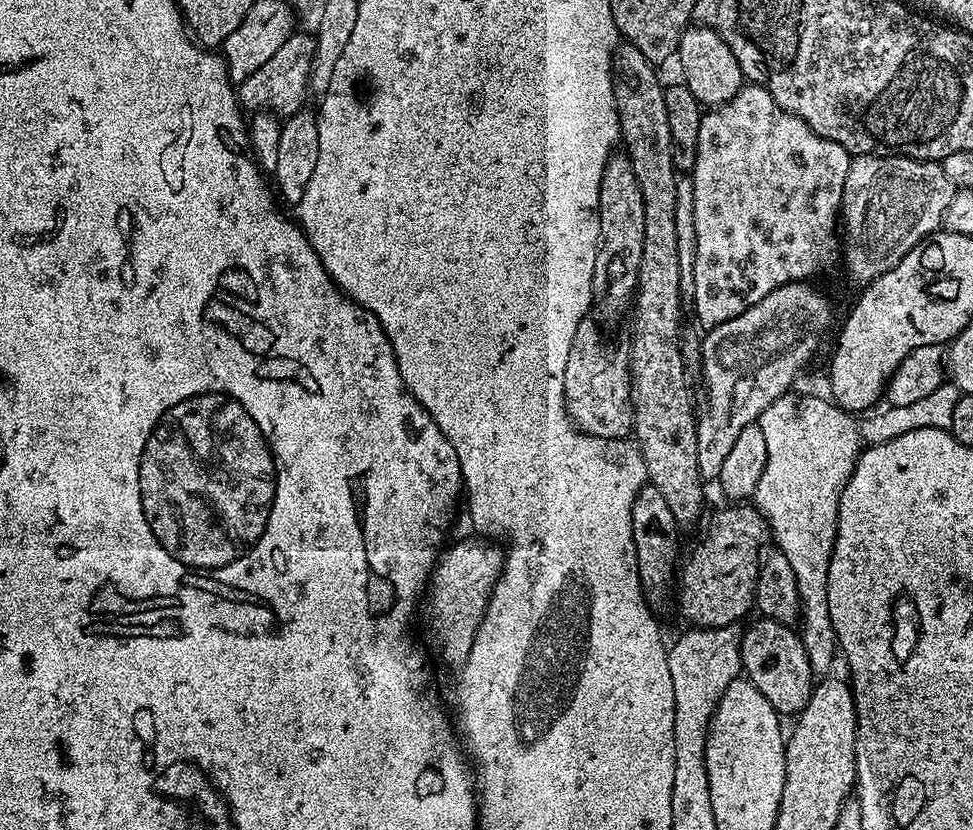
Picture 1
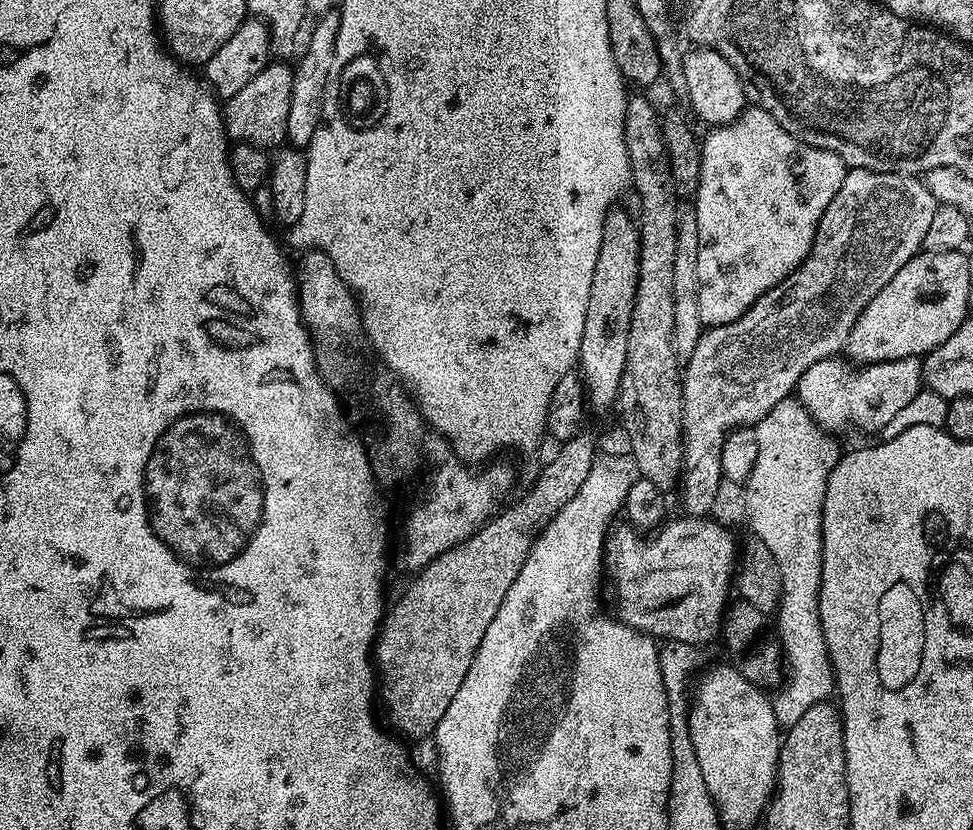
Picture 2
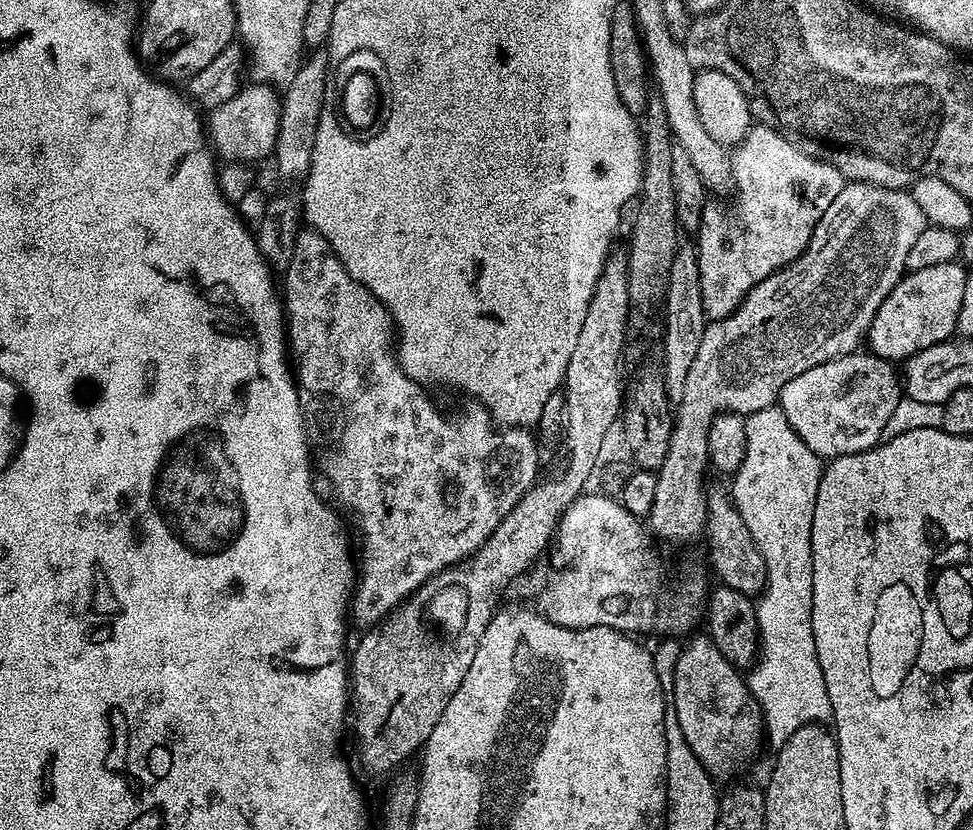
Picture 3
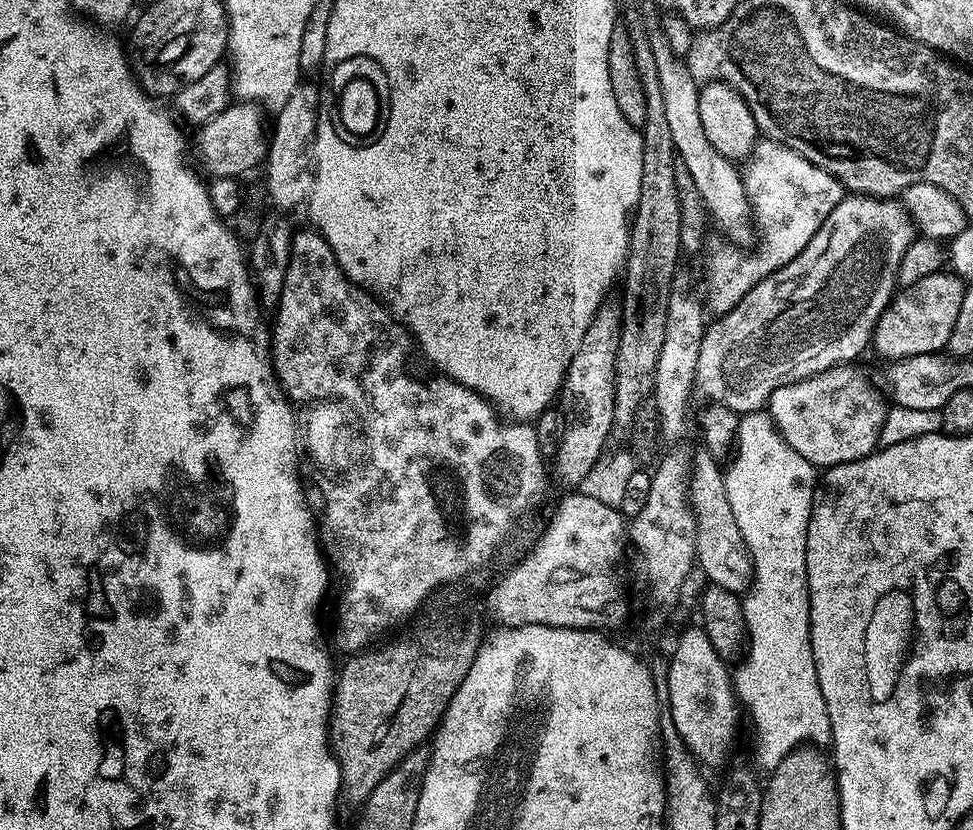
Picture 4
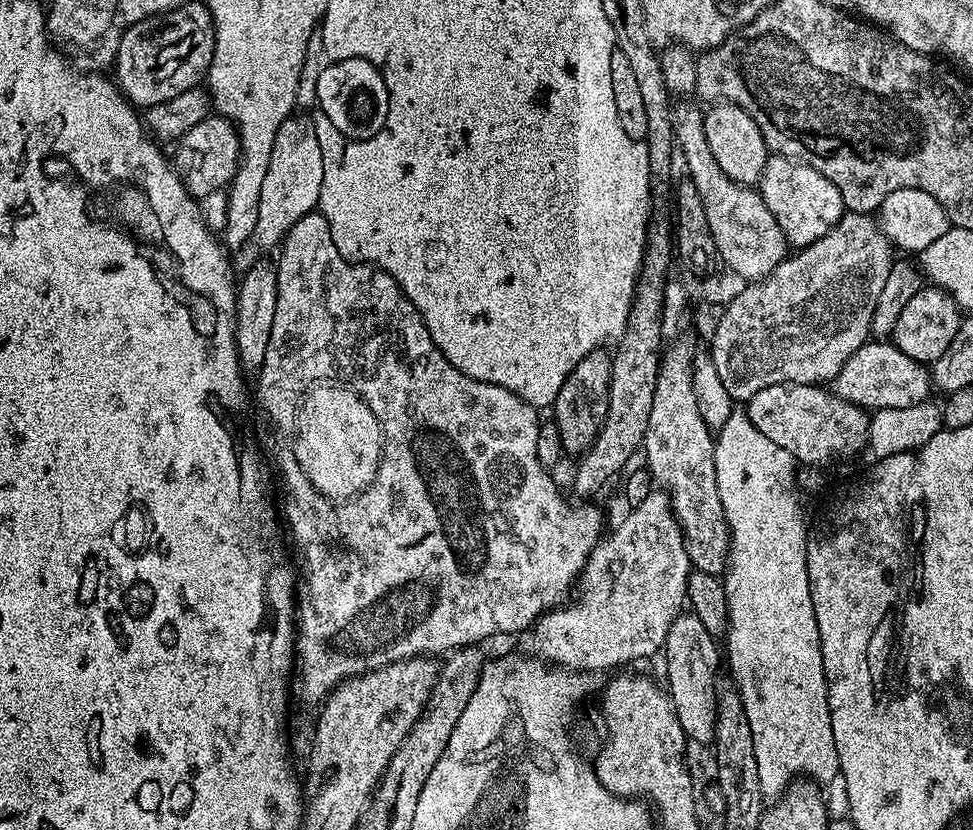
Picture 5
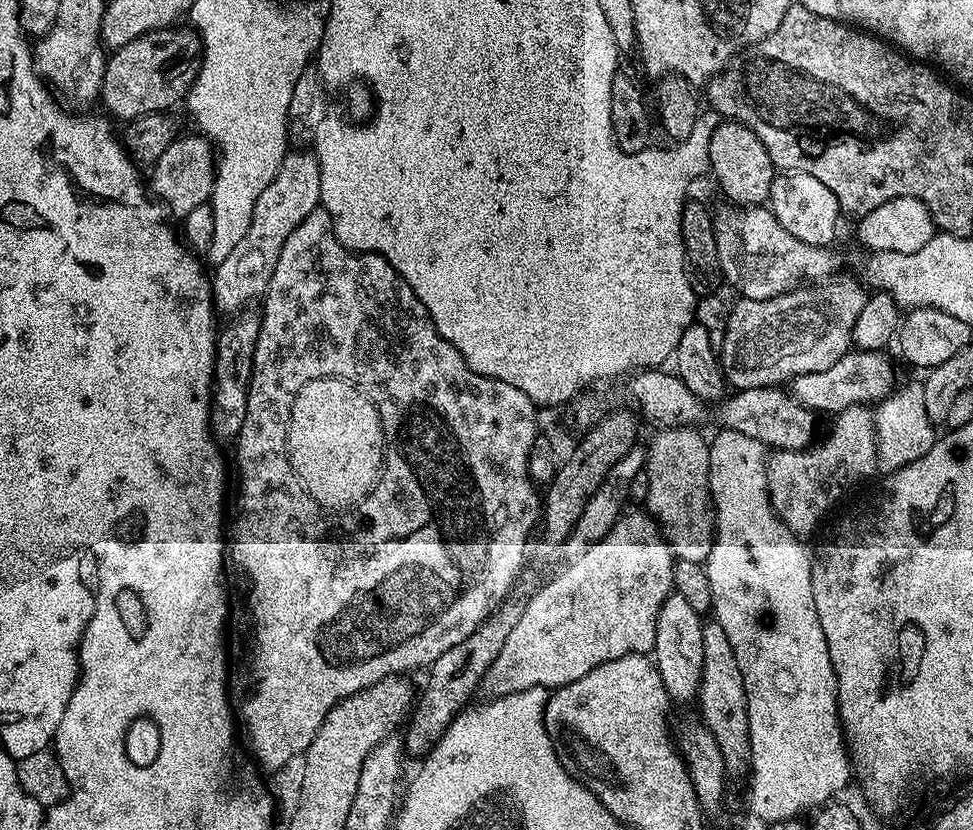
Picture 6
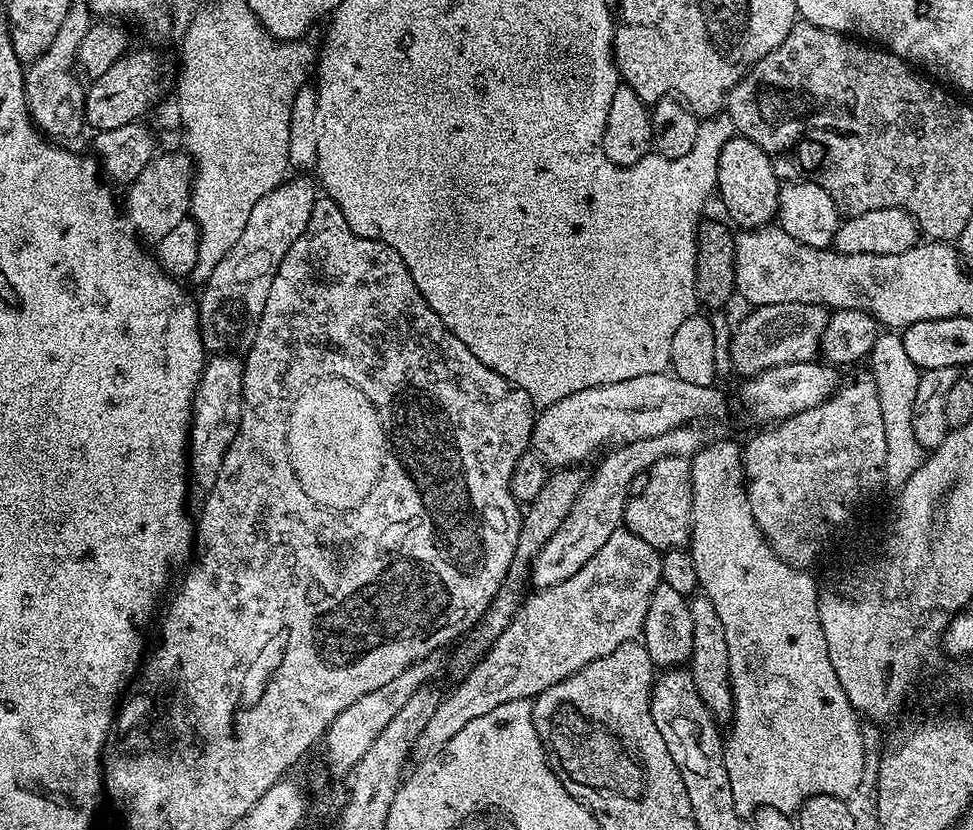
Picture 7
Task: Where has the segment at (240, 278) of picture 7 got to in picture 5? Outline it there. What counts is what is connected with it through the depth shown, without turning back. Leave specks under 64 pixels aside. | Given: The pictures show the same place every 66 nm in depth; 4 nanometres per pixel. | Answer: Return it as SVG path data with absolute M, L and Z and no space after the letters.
M293 114L278 130L278 138L274 140L274 150L270 158L270 167L266 170L266 178L262 182L262 194L258 198L258 223L254 226L254 234L238 249L239 267L247 269L255 260L261 259L268 251L279 249L284 235L306 214L317 211L322 190L322 146L318 146L316 121L311 115Z

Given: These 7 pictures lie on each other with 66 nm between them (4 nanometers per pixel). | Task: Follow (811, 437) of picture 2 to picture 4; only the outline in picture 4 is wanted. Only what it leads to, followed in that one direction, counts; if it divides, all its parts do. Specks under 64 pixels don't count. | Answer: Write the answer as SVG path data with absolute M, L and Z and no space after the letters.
M764 410L746 412L740 416L734 455L728 462L724 472L726 498L730 498L734 522L738 522L738 530L752 555L752 582L742 596L746 651L743 653L744 661L734 668L734 691L737 701L743 707L744 704L748 707L752 724L756 727L756 756L761 764L759 767L775 770L791 752L805 742L816 746L828 746L832 743L832 723L826 714L826 702L818 686L818 670L810 638L812 627L806 578L806 538L818 491L818 470L810 462L806 462L806 458L802 458L802 454L798 454L794 446L790 446L780 437L780 433L772 427L772 417Z

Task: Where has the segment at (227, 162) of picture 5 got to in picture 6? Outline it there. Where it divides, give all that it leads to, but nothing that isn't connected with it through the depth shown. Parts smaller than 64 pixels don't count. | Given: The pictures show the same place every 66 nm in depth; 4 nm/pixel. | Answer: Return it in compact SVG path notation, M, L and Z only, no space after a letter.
M181 135L172 140L170 146L166 146L166 150L162 150L162 154L150 168L150 172L152 172L151 195L161 205L168 204L169 210L177 218L188 216L190 210L194 210L194 206L209 203L212 199L212 187L216 181L217 157L214 155L214 145L207 136L195 135Z

